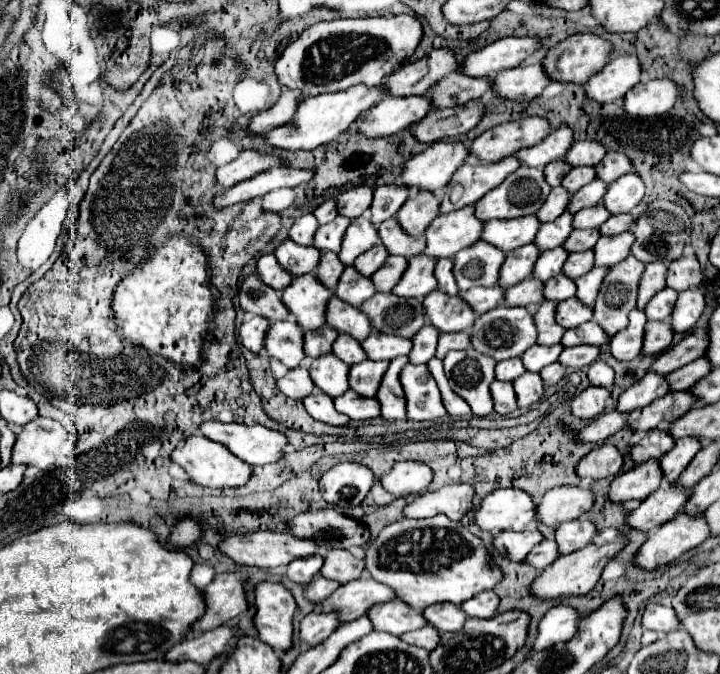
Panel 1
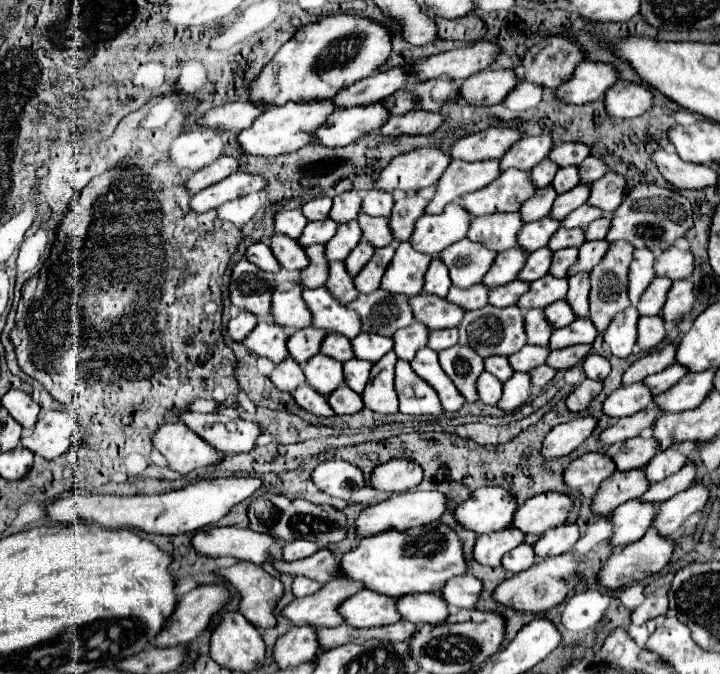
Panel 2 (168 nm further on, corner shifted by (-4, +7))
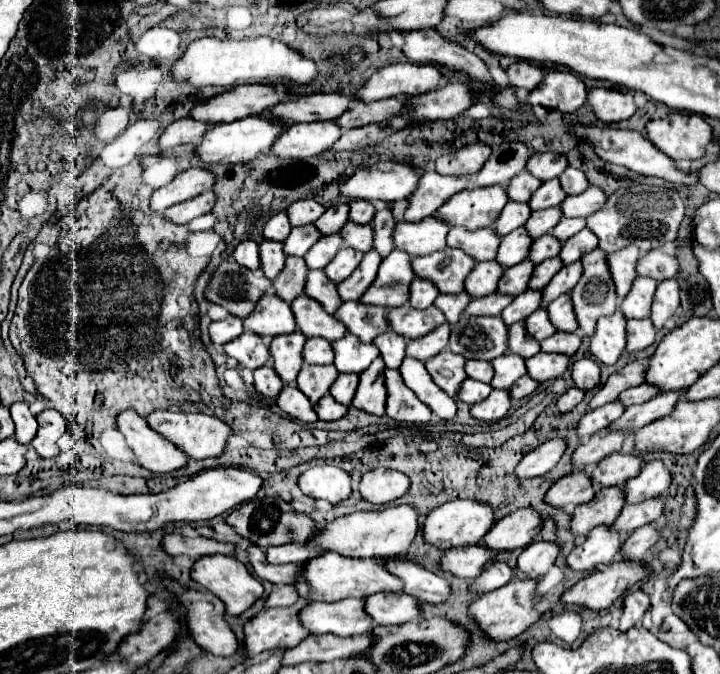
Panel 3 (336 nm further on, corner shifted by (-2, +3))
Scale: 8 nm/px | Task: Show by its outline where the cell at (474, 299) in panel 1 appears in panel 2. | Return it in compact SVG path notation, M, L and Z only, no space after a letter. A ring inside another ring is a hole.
M482 282L474 284L474 288L452 286L450 292L448 292L448 300L462 306L462 308L478 310L488 302L488 292L490 292L490 288L486 284L482 284Z

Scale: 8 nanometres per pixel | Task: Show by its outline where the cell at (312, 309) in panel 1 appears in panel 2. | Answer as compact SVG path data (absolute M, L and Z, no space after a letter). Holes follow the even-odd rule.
M296 280L284 282L276 286L274 300L272 300L272 318L274 322L290 328L300 330L312 324L310 310L306 308L306 302L302 298L304 286Z

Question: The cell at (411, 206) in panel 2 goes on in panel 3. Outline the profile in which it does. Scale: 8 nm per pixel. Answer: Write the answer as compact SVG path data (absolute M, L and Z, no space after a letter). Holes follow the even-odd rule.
M380 210L372 218L372 230L374 230L374 244L372 248L386 258L392 252L392 228L394 228L394 216L390 210Z

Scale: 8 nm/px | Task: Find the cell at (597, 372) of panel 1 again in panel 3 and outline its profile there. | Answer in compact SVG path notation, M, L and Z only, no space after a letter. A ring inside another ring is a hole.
M582 358L578 362L572 364L572 380L574 386L580 390L592 390L600 384L600 366L590 360L590 358Z

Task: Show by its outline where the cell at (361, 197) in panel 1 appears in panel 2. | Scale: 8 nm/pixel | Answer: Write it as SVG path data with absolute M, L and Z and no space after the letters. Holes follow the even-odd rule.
M348 190L348 192L342 192L334 198L334 206L330 210L330 216L334 220L338 220L340 224L344 224L344 222L356 220L360 214L360 208L362 208L362 200L360 200L358 192Z

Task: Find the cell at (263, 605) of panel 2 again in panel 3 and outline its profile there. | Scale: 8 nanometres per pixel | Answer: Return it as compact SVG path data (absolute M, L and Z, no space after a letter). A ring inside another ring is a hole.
M212 554L212 556L202 556L200 560L194 562L190 576L194 582L198 582L200 586L204 586L206 590L210 590L214 596L218 596L224 606L226 606L226 614L228 616L236 616L242 614L246 608L250 608L264 592L262 584L248 572L248 568L234 560L232 556L222 556L222 554Z

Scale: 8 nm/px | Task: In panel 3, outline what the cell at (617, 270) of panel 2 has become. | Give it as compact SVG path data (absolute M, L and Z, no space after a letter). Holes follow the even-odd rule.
M600 248L582 256L580 262L584 272L580 282L570 290L570 300L580 330L584 336L592 336L596 320L616 312L616 292L608 264L604 264L604 252Z

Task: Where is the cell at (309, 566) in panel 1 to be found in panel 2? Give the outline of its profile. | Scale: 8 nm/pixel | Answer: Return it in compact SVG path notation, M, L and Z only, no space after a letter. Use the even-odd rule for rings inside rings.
M298 540L298 542L290 542L282 548L284 560L292 562L292 560L302 560L306 556L312 556L314 552L318 552L318 544L308 542L308 540Z

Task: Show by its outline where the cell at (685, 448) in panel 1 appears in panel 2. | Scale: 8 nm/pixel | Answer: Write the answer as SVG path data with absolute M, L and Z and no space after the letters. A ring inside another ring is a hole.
M672 444L668 450L658 452L646 466L646 478L650 482L658 482L664 480L668 476L672 476L674 472L678 472L684 464L686 464L686 456L680 452L678 448L680 444Z

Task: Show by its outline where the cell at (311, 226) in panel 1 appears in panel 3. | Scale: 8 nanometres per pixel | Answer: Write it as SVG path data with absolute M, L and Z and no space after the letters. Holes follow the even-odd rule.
M278 212L274 216L270 216L270 220L264 226L264 238L266 240L274 240L274 242L284 242L290 234L292 226L288 224L288 216L286 212Z

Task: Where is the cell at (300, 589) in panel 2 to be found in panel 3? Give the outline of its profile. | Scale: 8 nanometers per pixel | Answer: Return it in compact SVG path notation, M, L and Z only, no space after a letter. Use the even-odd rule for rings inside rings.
M278 584L270 592L270 596L266 598L264 608L276 608L276 606L286 608L286 606L292 606L296 602L298 602L298 596L296 596L296 592L292 592L292 586L290 584Z

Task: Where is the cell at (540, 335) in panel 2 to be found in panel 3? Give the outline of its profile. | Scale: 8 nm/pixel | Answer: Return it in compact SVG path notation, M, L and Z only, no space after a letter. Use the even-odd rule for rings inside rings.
M516 322L508 328L508 354L518 354L522 358L530 358L540 352L540 344L536 340L528 340L524 336L524 324Z

